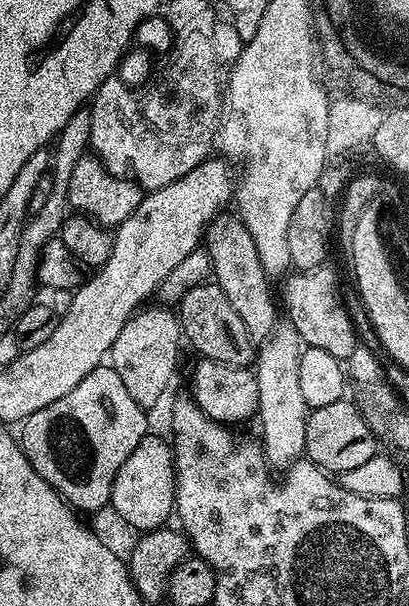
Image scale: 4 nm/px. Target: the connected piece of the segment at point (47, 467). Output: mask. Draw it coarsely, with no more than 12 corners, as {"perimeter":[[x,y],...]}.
{"perimeter":[[103,363],[20,444],[75,510],[110,505],[146,413]]}

